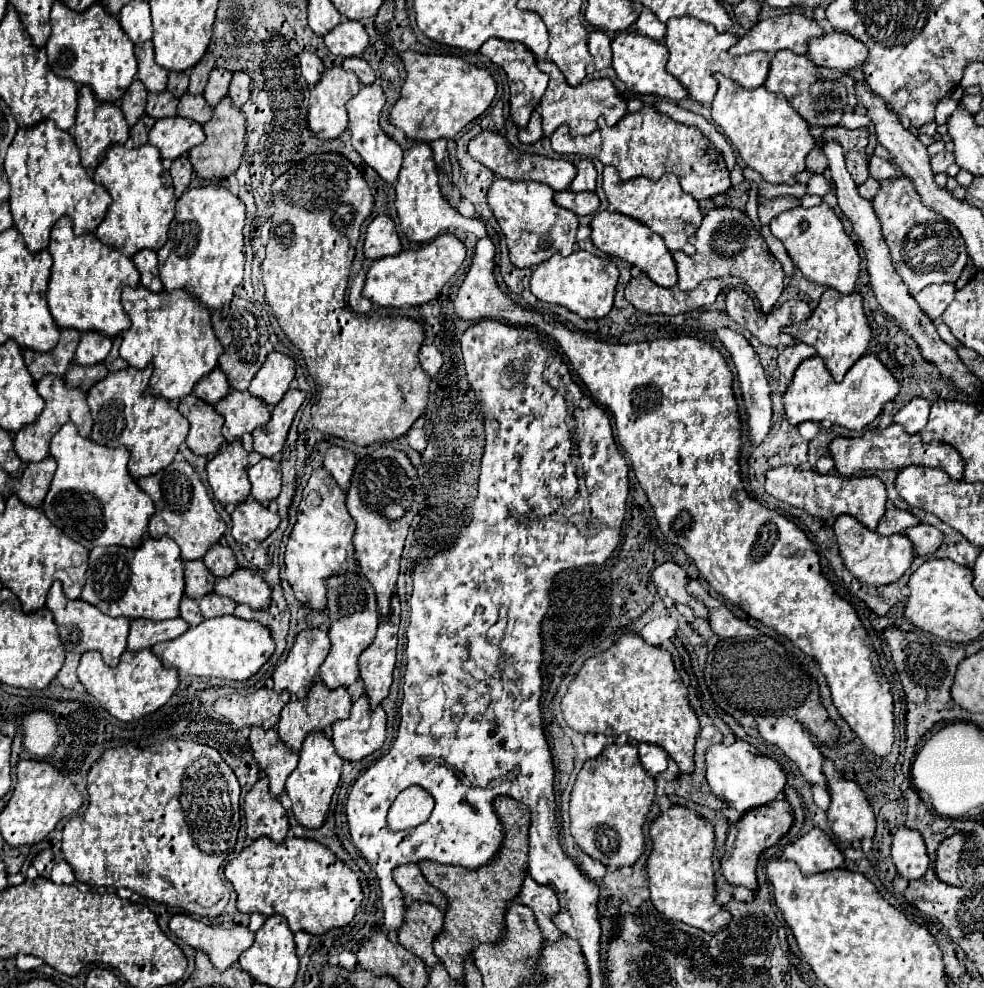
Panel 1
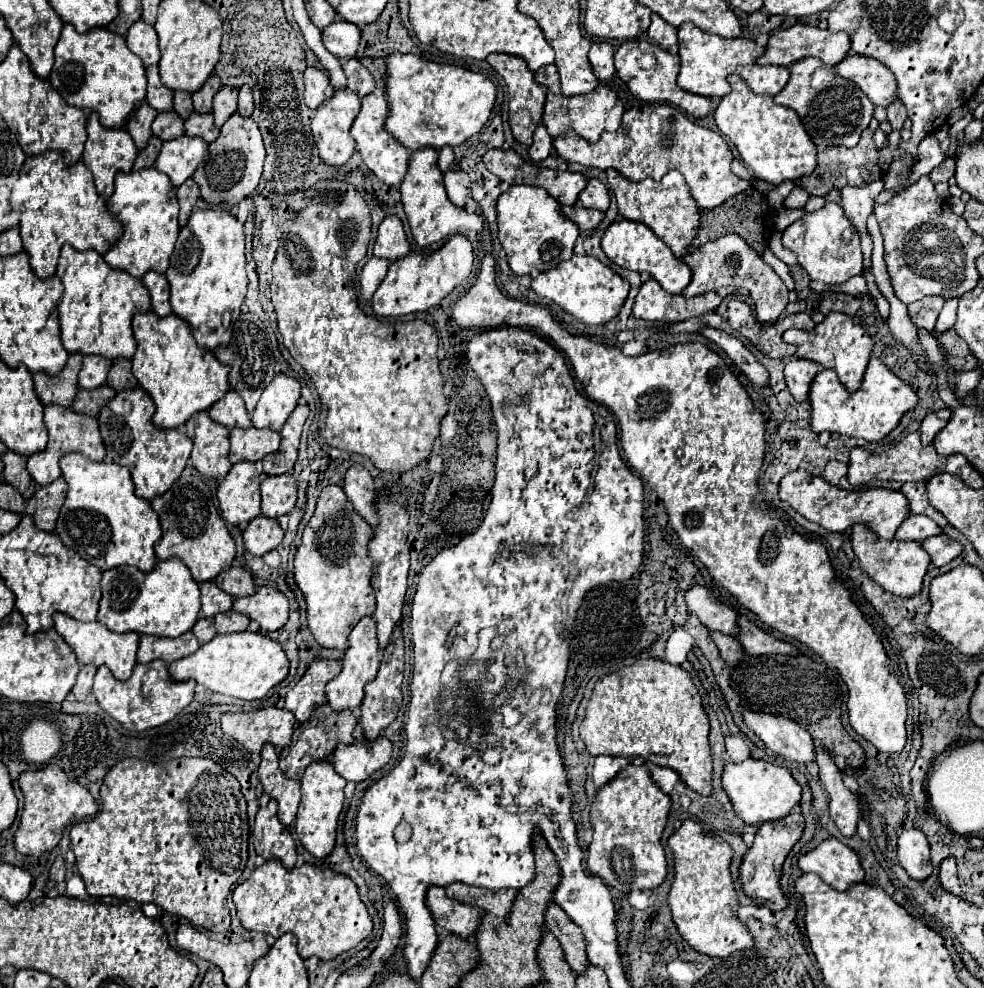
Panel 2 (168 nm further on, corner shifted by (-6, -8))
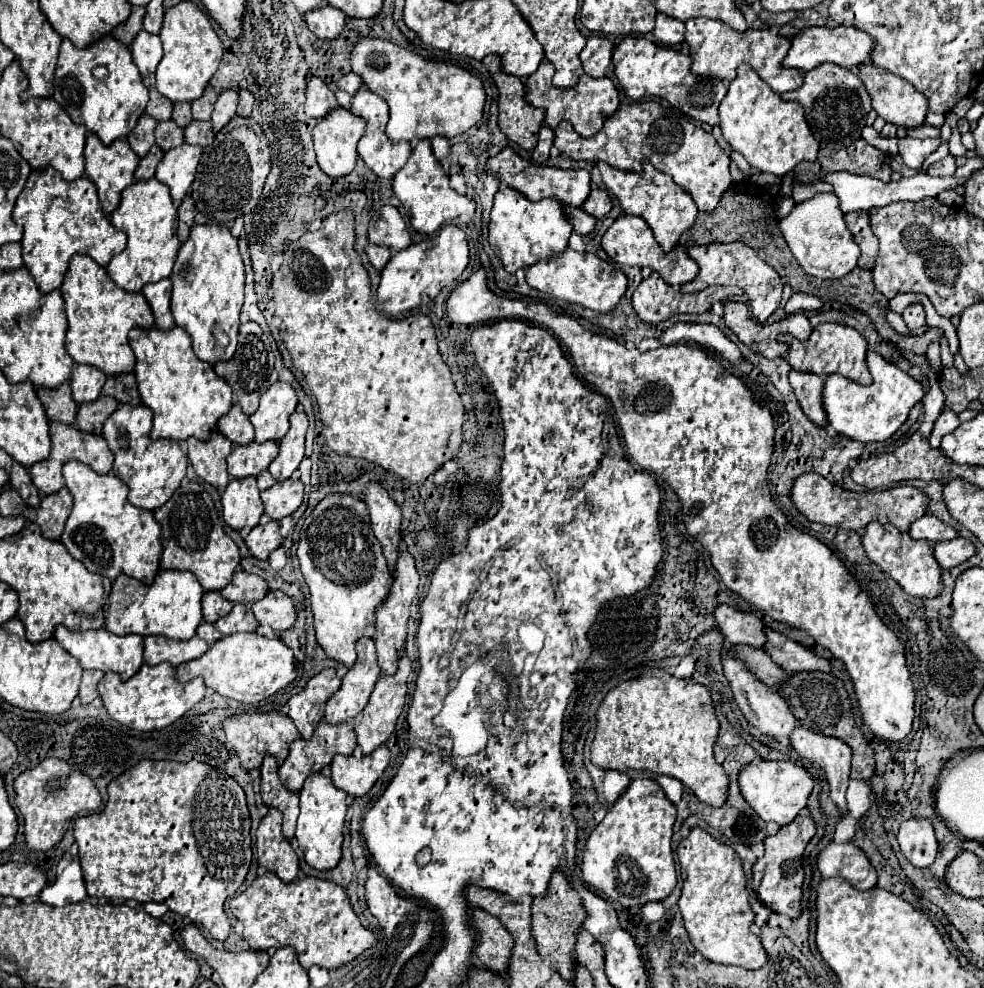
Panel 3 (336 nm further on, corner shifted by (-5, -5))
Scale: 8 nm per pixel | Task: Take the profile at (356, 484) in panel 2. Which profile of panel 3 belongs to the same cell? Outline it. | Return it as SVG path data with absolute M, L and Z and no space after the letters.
M370 483L364 493L364 503L370 511L372 531L376 539L382 543L384 555L388 559L388 567L394 571L398 561L398 547L402 541L402 513L400 507L390 499L390 495L378 485Z

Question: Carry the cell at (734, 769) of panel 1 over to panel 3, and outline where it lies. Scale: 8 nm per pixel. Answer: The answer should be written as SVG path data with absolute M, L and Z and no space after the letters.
M754 761L740 773L740 791L748 805L758 813L762 821L774 821L778 825L788 825L806 809L808 797L814 787L812 775L796 763L790 761Z

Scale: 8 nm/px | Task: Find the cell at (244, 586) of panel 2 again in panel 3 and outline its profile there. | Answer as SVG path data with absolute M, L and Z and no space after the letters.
M236 571L234 579L220 593L230 603L250 605L250 603L264 599L264 595L268 593L268 583L258 575L250 575L246 571Z

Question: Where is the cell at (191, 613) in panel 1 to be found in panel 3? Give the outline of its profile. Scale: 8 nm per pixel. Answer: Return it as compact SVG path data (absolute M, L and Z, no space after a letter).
M202 623L202 625L198 627L198 637L204 639L208 645L212 645L212 643L216 643L218 639L222 639L222 633L216 631L216 627L214 627L212 623Z

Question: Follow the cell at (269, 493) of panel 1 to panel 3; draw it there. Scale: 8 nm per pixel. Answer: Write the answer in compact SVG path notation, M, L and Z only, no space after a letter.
M286 479L282 483L276 483L272 489L262 491L264 513L270 519L280 521L282 517L292 515L300 507L302 495L304 495L304 485L298 479Z

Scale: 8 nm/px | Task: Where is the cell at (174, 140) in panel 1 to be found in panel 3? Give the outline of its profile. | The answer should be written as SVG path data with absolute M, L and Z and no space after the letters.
M180 145L176 149L170 149L164 159L158 163L156 179L164 183L174 199L174 205L182 203L182 199L188 195L190 185L196 177L196 167L202 155L202 147L198 145Z

